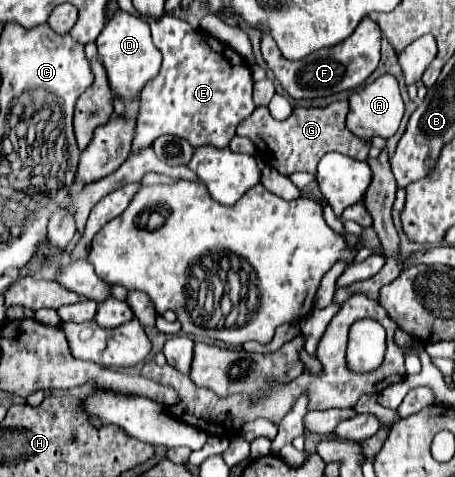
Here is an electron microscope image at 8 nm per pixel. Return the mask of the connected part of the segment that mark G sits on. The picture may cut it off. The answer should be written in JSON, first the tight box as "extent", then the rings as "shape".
{"extent":[238,100,372,174],"shape":[[[346,100],[332,102],[326,108],[294,108],[290,118],[286,120],[274,120],[268,108],[256,108],[252,116],[248,116],[238,124],[238,136],[250,138],[262,160],[280,174],[294,174],[294,172],[314,174],[318,160],[328,152],[342,152],[356,160],[368,158],[372,140],[354,136],[346,128],[346,114],[348,114]]]}

